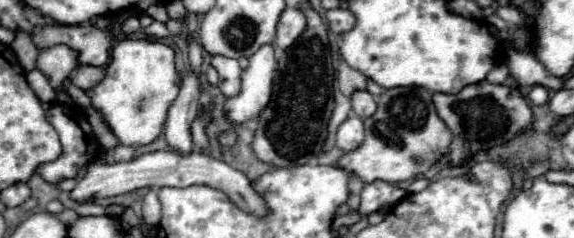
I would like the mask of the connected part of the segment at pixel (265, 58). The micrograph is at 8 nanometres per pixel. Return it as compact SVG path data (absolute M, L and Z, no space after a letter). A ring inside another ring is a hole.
M272 45L258 49L250 57L248 69L242 73L242 91L240 95L226 99L224 113L232 123L246 123L252 117L258 117L258 111L270 101L272 77L276 71L276 59Z

